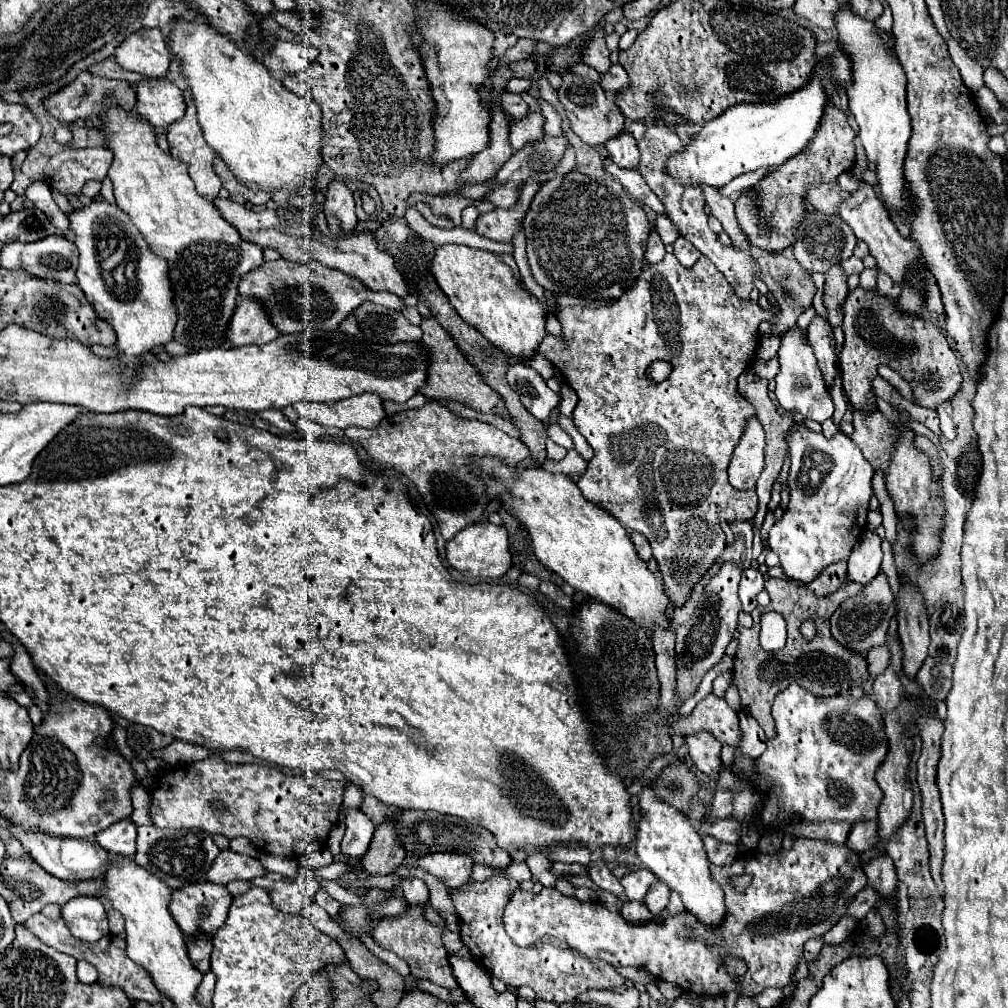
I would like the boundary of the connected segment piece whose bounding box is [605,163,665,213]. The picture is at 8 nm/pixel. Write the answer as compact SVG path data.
M607 163L607 165L605 165L605 171L607 171L609 175L613 175L613 177L629 191L629 195L631 195L635 201L651 207L655 213L665 213L663 203L661 203L661 201L657 199L657 195L647 187L647 183L643 181L643 177L639 175L637 169L619 169L619 165Z

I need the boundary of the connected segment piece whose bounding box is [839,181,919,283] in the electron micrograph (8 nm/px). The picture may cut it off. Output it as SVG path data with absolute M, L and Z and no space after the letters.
M859 181L857 189L853 193L849 193L849 197L841 203L839 207L839 217L853 229L855 237L865 241L869 245L869 253L875 257L877 267L881 271L885 271L895 283L901 283L907 275L907 267L909 263L919 255L917 243L913 243L911 239L901 237L901 233L897 231L897 227L893 225L885 205L879 201L879 197L873 191L873 185Z

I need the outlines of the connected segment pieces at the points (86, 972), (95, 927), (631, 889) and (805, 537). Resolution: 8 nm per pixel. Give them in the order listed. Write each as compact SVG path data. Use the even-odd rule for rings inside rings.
M79 961L79 963L77 963L77 977L79 977L81 983L91 985L91 983L97 981L97 971L95 971L95 967L93 967L91 963Z
M75 897L61 907L61 915L73 937L81 941L91 943L109 935L107 913L97 897Z
M639 869L621 879L621 885L625 887L625 895L631 901L643 900L653 883L657 883L657 877L653 873L649 873L649 869Z
M799 427L789 437L789 453L791 453L791 467L787 473L789 485L789 503L785 515L773 525L769 531L767 543L773 553L779 555L781 567L787 577L811 583L819 577L821 569L837 563L847 561L853 545L859 541L861 533L865 531L869 501L873 497L873 465L863 457L861 449L843 433L837 433L831 439L825 439L823 433L813 433L805 427Z

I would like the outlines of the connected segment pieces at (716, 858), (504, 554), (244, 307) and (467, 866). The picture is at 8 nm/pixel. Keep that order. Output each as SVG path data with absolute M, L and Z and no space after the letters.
M703 835L703 843L705 843L705 851L709 855L709 863L711 865L731 865L739 855L737 845L721 843L715 837Z
M473 523L469 525L465 531L457 533L457 537L453 537L451 541L447 541L447 563L471 577L471 579L499 579L503 577L509 567L511 567L511 553L509 553L509 539L507 539L507 531L505 527L497 527L493 523Z
M241 299L235 309L221 347L237 347L237 345L265 345L277 339L277 329L269 323L261 305L255 299Z
M431 853L417 859L417 867L435 875L449 889L463 885L473 869L473 859L469 855L457 853Z

